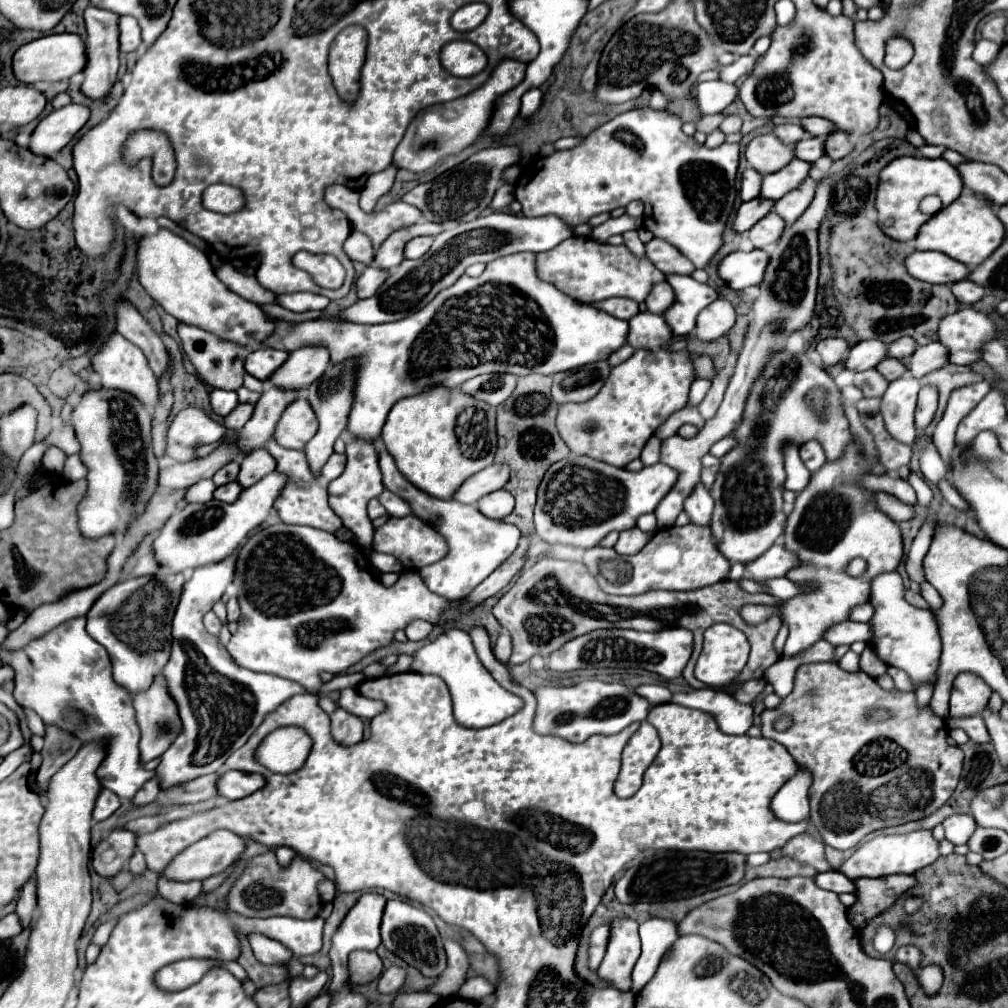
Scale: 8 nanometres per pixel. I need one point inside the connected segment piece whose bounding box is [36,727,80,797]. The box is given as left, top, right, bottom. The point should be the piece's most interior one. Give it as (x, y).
(59, 747)

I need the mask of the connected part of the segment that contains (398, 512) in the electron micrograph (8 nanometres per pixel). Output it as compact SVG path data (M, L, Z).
M384 491L380 495L380 503L386 507L388 515L392 515L392 517L406 517L406 515L410 515L410 509L406 511L406 501L400 499L398 495L394 495L392 491Z

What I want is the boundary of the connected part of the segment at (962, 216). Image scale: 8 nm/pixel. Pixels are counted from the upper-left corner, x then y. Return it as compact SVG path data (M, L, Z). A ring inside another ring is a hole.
M962 193L954 203L940 209L936 215L930 217L930 221L926 221L920 227L918 237L914 239L914 247L918 251L930 249L930 251L946 253L948 257L968 265L970 269L978 267L984 259L988 259L988 255L992 255L1000 247L1000 243L1006 237L1006 229L996 217L992 207L994 205L982 195Z

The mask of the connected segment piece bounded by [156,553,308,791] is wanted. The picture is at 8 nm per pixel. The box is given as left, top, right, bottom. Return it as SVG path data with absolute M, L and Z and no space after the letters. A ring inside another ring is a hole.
M236 553L220 563L194 569L192 577L182 587L182 595L174 611L172 653L162 675L172 699L176 699L182 731L172 741L168 751L160 755L156 777L162 791L188 783L200 775L218 771L230 753L248 741L248 737L260 727L268 713L272 713L288 697L308 691L294 681L268 673L254 673L236 665L218 637L204 629L202 617L222 597L228 583L232 581L234 563Z

